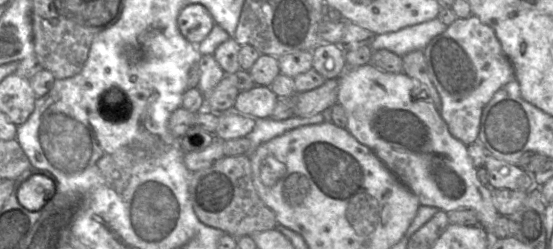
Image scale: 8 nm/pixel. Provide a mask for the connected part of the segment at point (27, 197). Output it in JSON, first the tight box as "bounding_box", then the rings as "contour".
{"bounding_box":[18,169,57,210],"contour":[[[30,169],[29,174],[18,189],[18,200],[25,208],[38,210],[56,195],[57,183],[44,171]]]}

